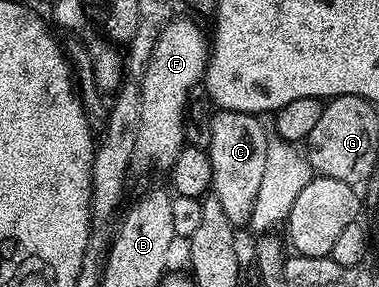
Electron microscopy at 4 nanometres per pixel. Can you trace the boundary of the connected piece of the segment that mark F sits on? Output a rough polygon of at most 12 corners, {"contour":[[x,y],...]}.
{"contour":[[170,21],[149,55],[137,157],[168,168],[184,145],[208,38]]}

